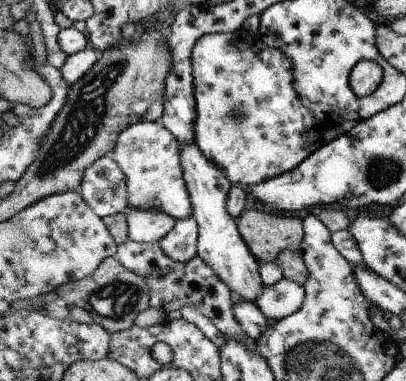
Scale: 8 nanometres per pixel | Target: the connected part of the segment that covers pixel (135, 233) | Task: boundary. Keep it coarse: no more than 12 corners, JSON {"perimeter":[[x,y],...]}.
{"perimeter":[[130,209],[128,239],[158,243],[176,224],[158,209]]}

